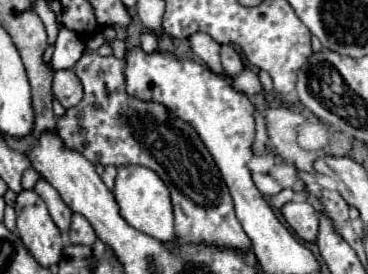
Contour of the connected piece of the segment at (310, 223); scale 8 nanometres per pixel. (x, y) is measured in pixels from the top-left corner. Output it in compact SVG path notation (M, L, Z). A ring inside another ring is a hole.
M288 202L282 206L284 220L290 228L306 242L316 242L318 236L318 216L308 202Z

